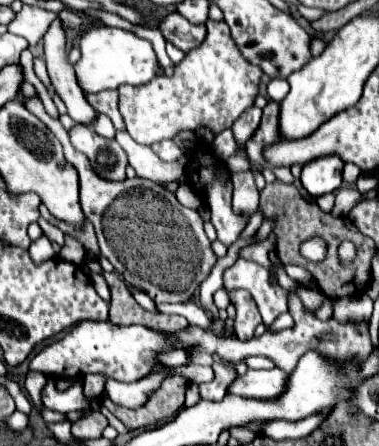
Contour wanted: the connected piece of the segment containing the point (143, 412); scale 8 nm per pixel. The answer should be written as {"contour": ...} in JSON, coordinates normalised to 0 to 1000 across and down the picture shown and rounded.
{"contour":[[[438,843],[427,852],[427,865],[412,879],[401,879],[396,892],[359,919],[301,906],[280,883],[269,883],[269,906],[343,964],[364,964],[385,955],[412,955],[412,946],[454,937],[475,919],[475,883],[485,883],[491,870],[496,870],[491,848]]]}

